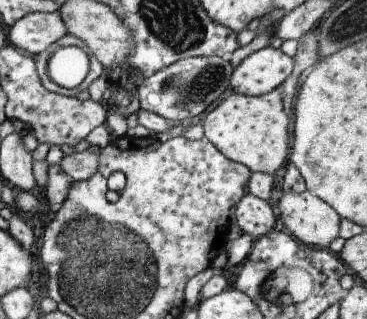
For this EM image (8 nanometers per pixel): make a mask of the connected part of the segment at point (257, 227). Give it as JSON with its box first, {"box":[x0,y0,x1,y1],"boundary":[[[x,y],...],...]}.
{"box":[235,193,278,240],"boundary":[[[250,193],[244,194],[242,199],[236,204],[235,215],[241,231],[244,234],[251,235],[254,240],[257,240],[259,237],[266,235],[268,232],[272,231],[272,229],[278,227],[274,211],[270,204],[268,204],[266,200],[260,199]]]}

